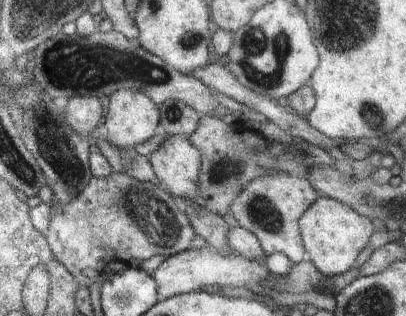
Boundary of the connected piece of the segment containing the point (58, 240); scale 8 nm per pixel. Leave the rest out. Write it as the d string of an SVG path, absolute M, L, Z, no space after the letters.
M115 170L102 178L92 175L90 182L68 204L58 204L53 208L50 228L46 232L52 256L68 268L80 286L86 288L101 288L112 275L128 268L140 269L140 264L152 256L168 257L187 251L196 236L198 234L184 207L171 193L161 186L136 180L136 177Z

